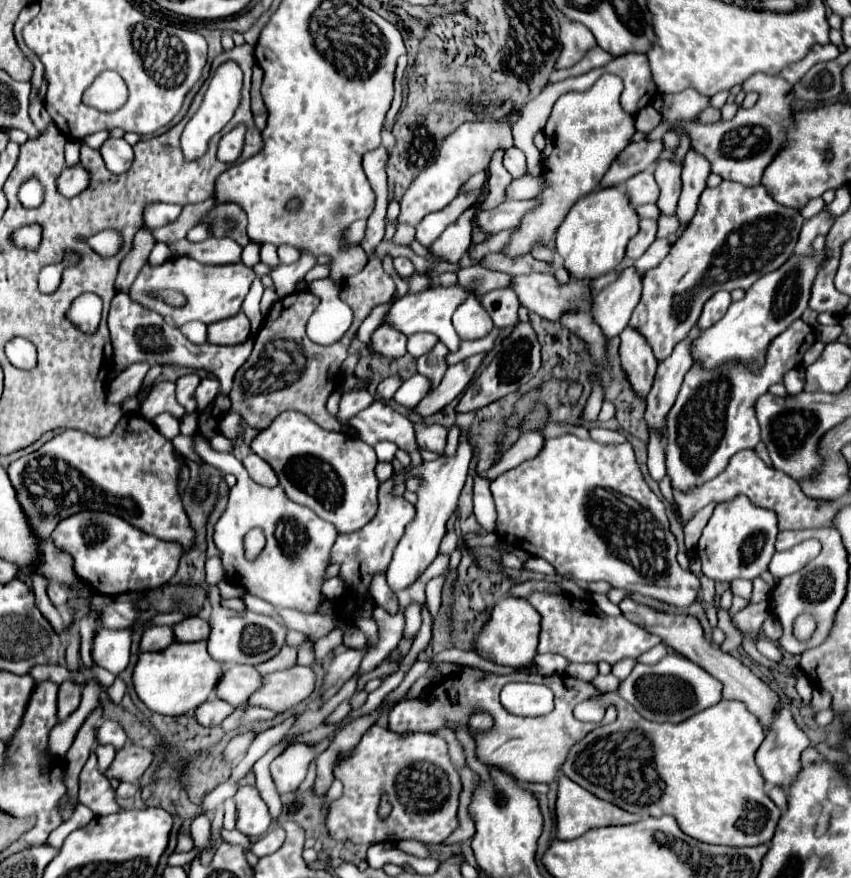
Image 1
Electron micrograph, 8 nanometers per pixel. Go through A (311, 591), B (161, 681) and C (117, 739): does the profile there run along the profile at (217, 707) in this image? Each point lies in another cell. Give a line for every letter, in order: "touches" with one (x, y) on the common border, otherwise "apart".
A: apart
B: touches (203, 703)
C: apart

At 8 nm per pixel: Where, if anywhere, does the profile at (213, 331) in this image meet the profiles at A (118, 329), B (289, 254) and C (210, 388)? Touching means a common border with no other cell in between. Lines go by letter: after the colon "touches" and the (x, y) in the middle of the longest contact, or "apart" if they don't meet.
A: touches (228, 345)
B: apart
C: apart

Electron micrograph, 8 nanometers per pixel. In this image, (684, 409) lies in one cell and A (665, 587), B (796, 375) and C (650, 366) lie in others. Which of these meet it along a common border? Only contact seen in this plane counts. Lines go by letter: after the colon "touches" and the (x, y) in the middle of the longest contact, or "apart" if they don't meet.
A: apart
B: touches (788, 371)
C: apart

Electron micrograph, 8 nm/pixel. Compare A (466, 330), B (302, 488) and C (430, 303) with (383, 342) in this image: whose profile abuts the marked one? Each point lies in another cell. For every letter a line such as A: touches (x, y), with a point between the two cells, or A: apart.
A: apart
B: apart
C: touches (395, 329)

